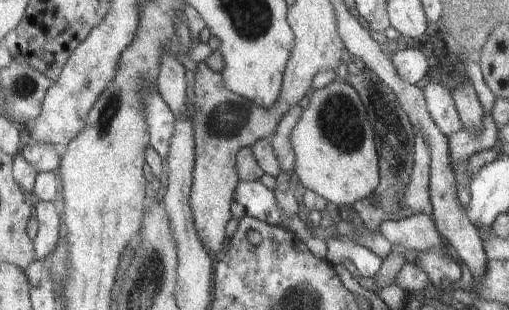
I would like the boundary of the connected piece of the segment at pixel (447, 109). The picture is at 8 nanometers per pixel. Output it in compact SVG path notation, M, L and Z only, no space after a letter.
M429 84L422 92L434 124L445 137L449 138L464 128L449 90Z

